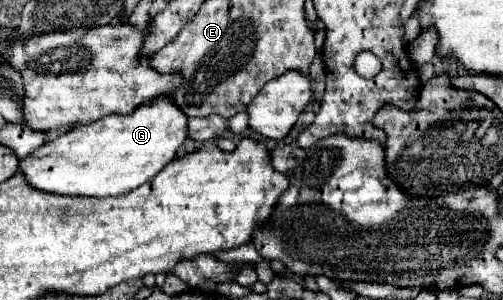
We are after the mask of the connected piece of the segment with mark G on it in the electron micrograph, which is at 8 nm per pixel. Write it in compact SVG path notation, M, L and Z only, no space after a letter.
M168 98L140 106L128 116L104 116L90 124L76 124L20 160L20 174L40 192L64 196L120 196L152 180L186 140L184 112Z

